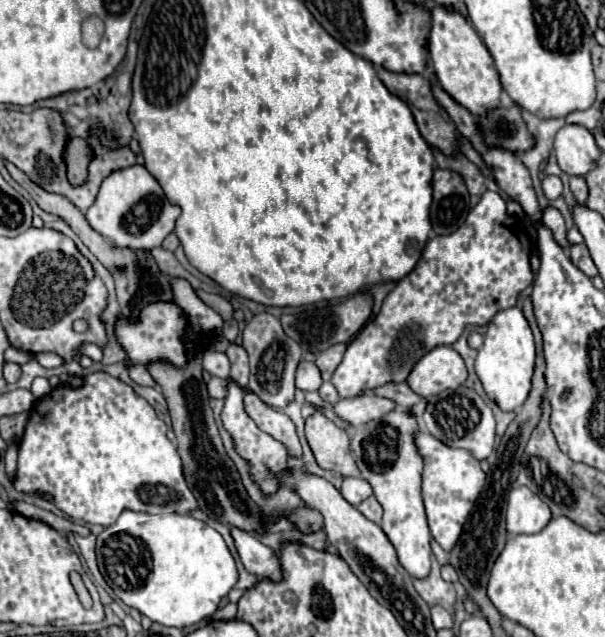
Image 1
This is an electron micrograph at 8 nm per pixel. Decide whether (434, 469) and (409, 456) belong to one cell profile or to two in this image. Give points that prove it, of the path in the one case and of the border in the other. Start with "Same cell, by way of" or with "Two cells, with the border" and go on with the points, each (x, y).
Two cells, with the border (421, 428), (418, 431), (418, 437), (416, 437), (416, 445), (424, 462), (422, 499), (432, 539)

